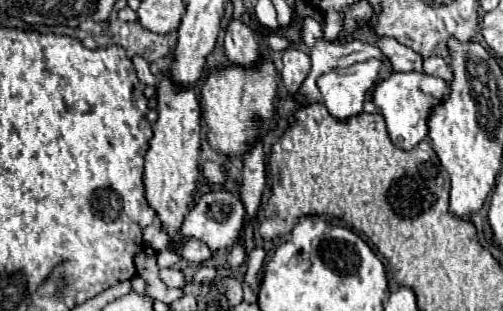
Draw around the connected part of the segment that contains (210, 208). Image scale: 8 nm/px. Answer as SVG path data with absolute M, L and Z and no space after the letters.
M226 189L210 191L206 195L202 195L200 201L194 205L194 209L186 215L186 219L181 226L182 239L184 241L198 239L198 241L206 243L208 247L212 247L212 251L230 249L240 237L240 231L244 227L244 215L246 215L244 205L236 195L232 195Z

